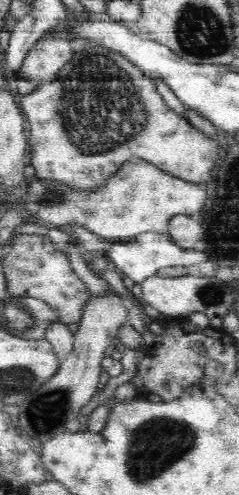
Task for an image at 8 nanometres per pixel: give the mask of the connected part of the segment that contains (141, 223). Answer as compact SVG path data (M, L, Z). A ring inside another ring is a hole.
M132 157L132 161L122 165L108 183L104 181L98 189L88 191L90 195L86 191L70 191L70 185L64 185L63 181L36 179L24 197L26 212L30 211L30 218L36 216L56 227L78 223L104 239L125 241L144 232L166 234L172 217L201 215L208 197L200 184L174 177L139 157Z

